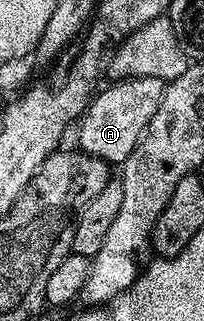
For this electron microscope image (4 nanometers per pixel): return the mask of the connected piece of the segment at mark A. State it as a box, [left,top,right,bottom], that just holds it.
[78,76,165,166]

